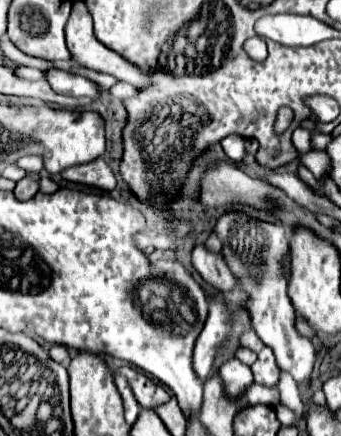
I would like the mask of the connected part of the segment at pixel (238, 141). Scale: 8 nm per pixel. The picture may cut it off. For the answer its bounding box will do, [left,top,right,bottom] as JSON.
[220,135,246,165]

